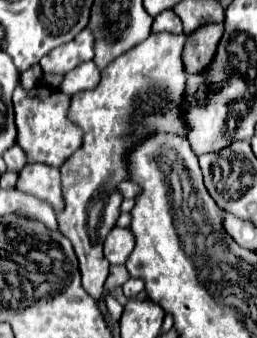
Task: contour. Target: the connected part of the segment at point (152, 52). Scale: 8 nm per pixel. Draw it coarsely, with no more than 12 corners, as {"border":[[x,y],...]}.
{"border":[[152,33],[74,93],[58,229],[102,297],[128,153],[186,133],[186,35]]}

